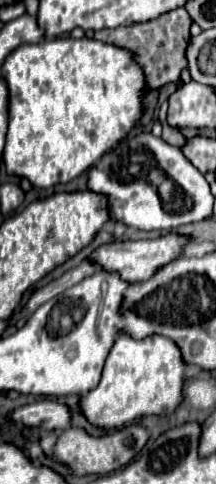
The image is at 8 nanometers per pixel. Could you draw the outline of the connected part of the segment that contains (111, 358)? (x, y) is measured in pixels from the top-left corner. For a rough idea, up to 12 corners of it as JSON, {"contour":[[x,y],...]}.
{"contour":[[121,333],[79,399],[99,429],[171,415],[183,399],[171,339]]}

